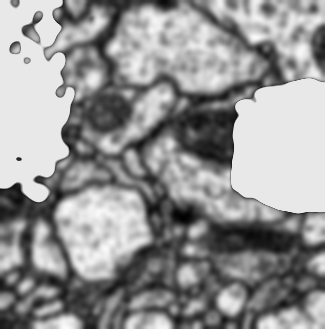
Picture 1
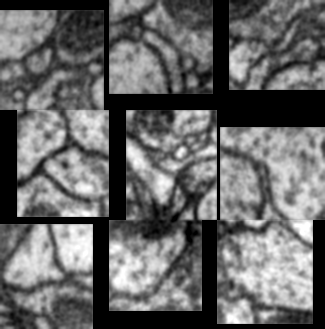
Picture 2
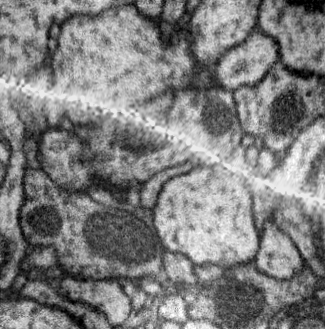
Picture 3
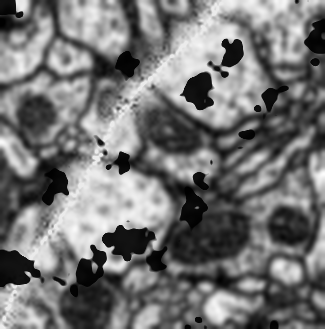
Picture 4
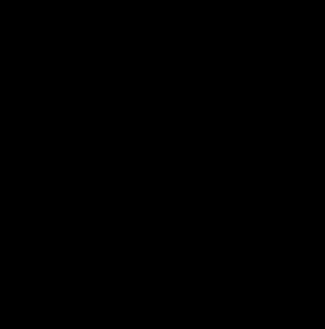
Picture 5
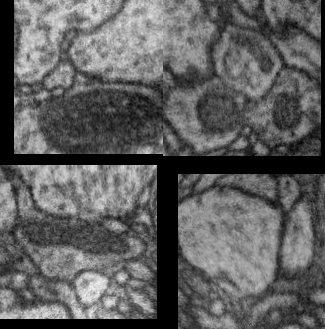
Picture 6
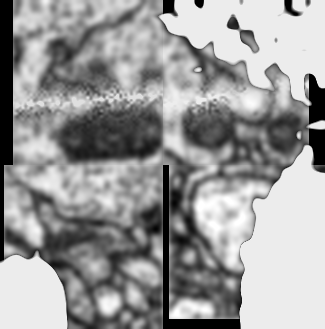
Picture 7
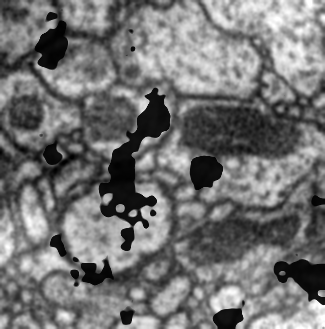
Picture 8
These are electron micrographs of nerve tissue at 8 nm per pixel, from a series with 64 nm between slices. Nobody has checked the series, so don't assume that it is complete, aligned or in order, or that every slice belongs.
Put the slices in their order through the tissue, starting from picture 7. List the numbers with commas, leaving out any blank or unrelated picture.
7, 1, 6, 8, 2, 3, 4

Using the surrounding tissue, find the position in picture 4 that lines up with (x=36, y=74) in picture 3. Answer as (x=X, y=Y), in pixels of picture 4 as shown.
(x=279, y=79)

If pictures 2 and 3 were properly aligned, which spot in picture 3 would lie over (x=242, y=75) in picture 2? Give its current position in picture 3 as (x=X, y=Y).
(x=111, y=318)

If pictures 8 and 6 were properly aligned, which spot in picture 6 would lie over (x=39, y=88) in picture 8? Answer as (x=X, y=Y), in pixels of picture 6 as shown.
(x=276, y=85)

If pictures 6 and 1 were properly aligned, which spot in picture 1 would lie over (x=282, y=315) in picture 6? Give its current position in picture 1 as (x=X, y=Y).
(x=60, y=303)

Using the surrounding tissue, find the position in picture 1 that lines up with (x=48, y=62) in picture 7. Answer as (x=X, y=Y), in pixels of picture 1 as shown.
(x=279, y=57)

